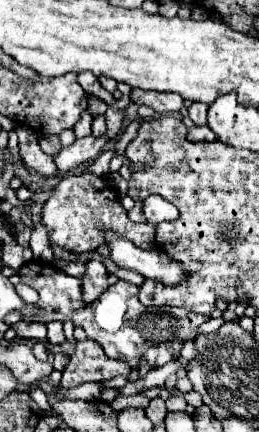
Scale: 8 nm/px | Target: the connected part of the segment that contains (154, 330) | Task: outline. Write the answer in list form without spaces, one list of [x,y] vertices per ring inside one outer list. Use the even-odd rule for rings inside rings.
[[[31,260],[27,264],[21,266],[19,276],[21,282],[35,288],[39,292],[39,300],[37,300],[37,308],[43,310],[43,314],[35,316],[35,322],[47,324],[51,320],[59,320],[59,322],[67,322],[71,320],[75,326],[81,326],[87,332],[87,338],[95,340],[97,344],[101,344],[101,348],[105,350],[107,356],[117,358],[127,362],[131,368],[135,366],[143,366],[143,362],[155,366],[163,366],[167,362],[171,362],[171,358],[179,356],[179,348],[183,340],[193,340],[197,336],[195,326],[193,326],[193,312],[191,310],[183,310],[183,308],[163,308],[159,312],[147,312],[147,308],[143,308],[143,304],[139,304],[139,286],[119,280],[115,286],[109,286],[107,292],[103,292],[97,300],[93,302],[83,302],[82,281],[78,278],[67,276],[57,268],[49,268],[49,262],[43,260]]]

